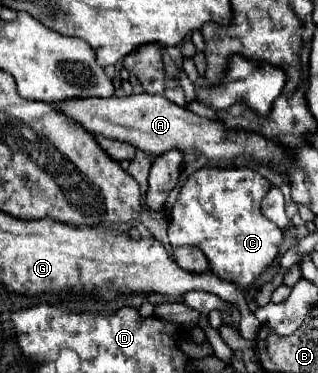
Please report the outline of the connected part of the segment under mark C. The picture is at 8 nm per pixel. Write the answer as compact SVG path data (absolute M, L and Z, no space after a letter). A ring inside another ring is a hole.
M201 168L183 184L169 216L169 242L173 248L195 246L207 256L213 274L249 286L275 260L283 232L261 214L261 200L271 182L255 168Z

